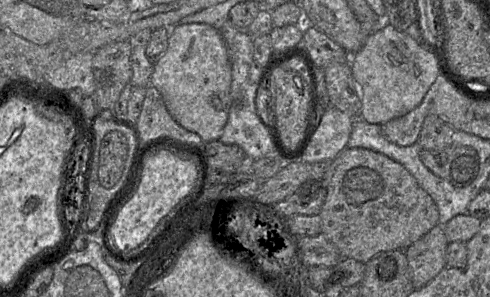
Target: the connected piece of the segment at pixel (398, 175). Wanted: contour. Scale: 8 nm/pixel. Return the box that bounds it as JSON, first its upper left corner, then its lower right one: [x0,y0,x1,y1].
[310,147,439,263]

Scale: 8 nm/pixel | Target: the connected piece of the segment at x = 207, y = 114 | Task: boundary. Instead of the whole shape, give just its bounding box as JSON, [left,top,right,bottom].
[150,23,231,143]

